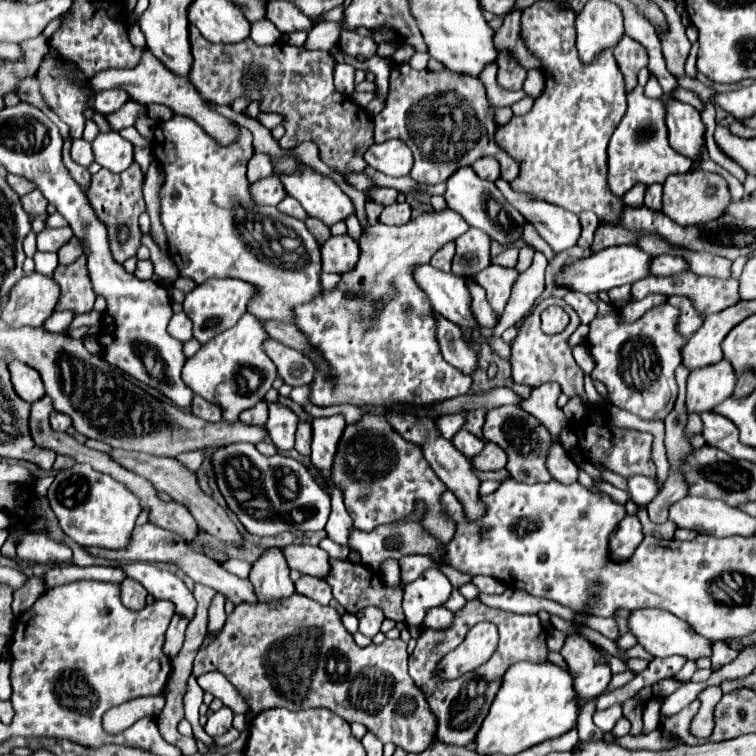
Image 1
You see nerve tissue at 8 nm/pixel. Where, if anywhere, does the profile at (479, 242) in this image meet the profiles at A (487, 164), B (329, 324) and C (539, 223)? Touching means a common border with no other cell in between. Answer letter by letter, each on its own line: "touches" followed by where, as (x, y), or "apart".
A: apart
B: touches (461, 235)
C: apart

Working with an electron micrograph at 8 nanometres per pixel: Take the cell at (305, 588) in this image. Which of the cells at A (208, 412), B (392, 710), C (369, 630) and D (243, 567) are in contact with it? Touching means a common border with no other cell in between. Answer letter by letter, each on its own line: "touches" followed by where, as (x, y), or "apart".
A: apart
B: touches (311, 598)
C: apart
D: apart

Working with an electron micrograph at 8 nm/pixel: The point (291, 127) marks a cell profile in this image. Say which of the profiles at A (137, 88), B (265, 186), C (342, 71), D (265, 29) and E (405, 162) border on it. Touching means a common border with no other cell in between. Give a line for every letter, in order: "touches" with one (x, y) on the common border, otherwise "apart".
A: touches (196, 89)
B: apart
C: touches (334, 85)
D: touches (263, 44)
E: touches (363, 152)

